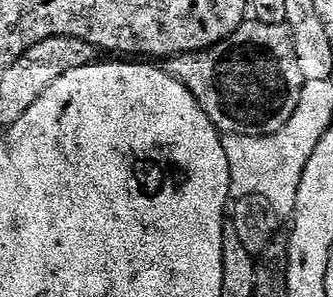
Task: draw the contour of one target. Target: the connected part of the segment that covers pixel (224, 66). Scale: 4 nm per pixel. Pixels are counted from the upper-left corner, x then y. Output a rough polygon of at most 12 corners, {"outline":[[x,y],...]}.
{"outline":[[242,22],[163,68],[222,135],[291,120],[305,83],[288,26]]}

